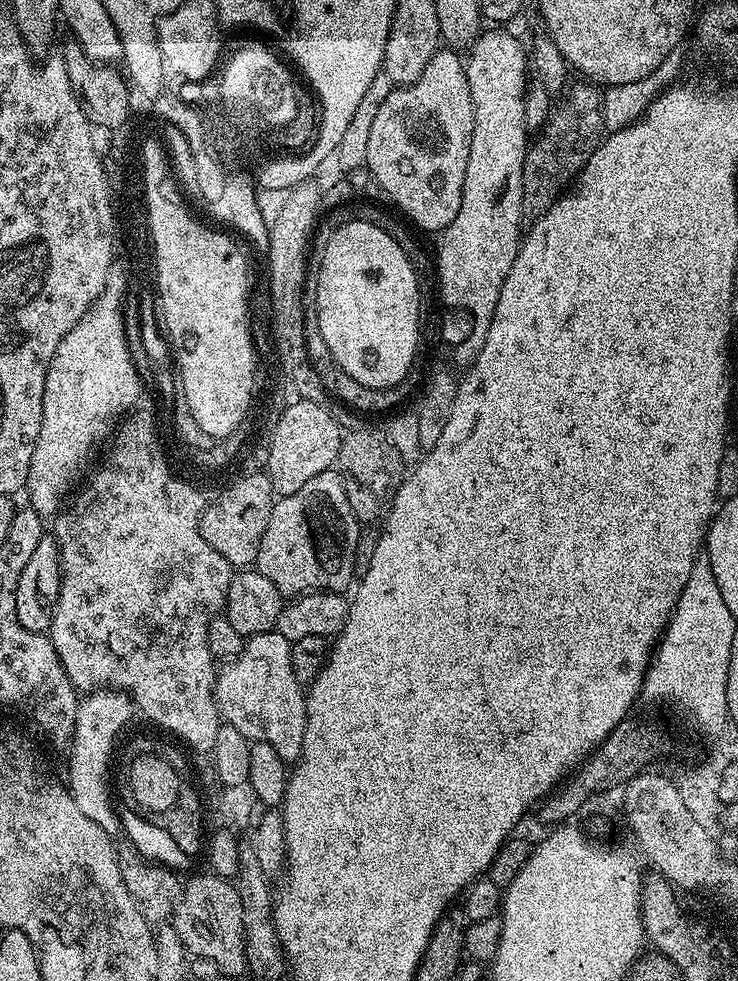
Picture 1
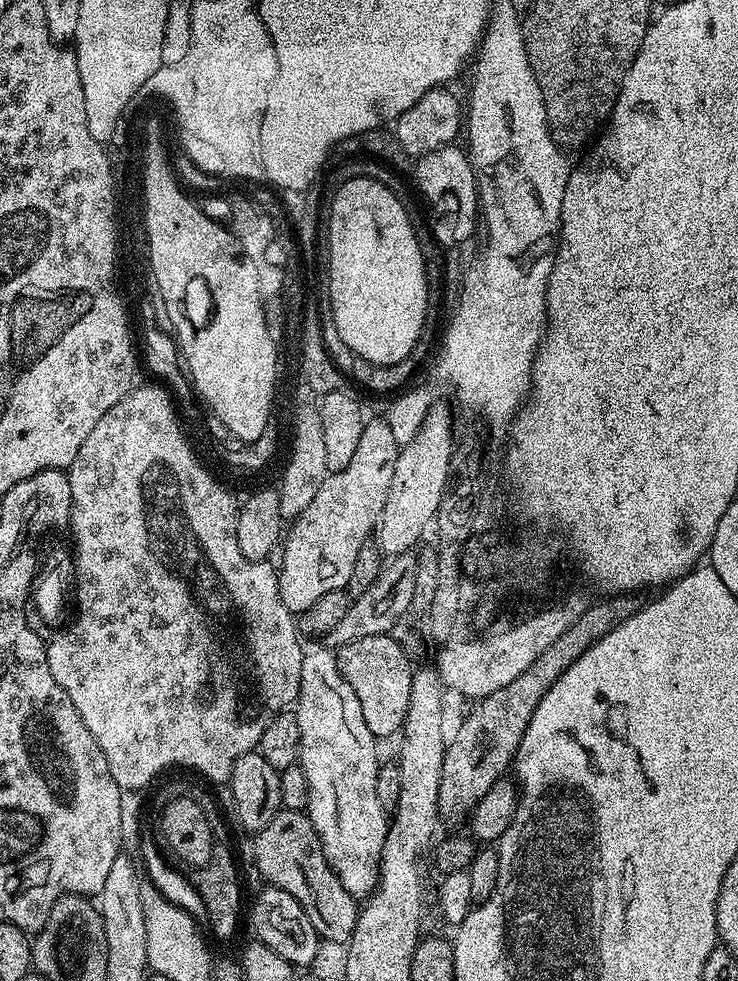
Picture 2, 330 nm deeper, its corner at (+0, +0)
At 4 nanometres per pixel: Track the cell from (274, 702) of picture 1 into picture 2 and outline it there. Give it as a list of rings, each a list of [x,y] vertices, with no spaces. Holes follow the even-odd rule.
[[[320,642],[309,644],[312,645],[304,648],[302,658],[300,697],[294,705],[300,735],[298,767],[306,774],[308,783],[306,813],[317,832],[333,874],[341,880],[349,894],[355,898],[367,898],[372,895],[379,881],[382,848],[390,823],[390,816],[383,812],[378,802],[376,785],[382,765],[381,758],[376,757],[378,740],[373,736],[370,726],[366,726],[366,718],[362,718],[362,706],[358,706],[358,698],[354,690],[350,690],[350,682],[346,682],[338,670],[336,652]]]

